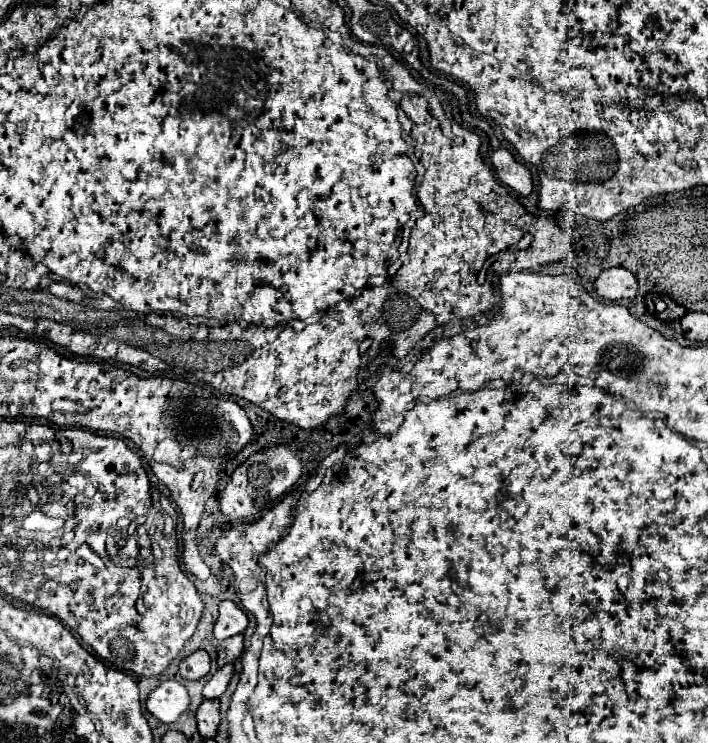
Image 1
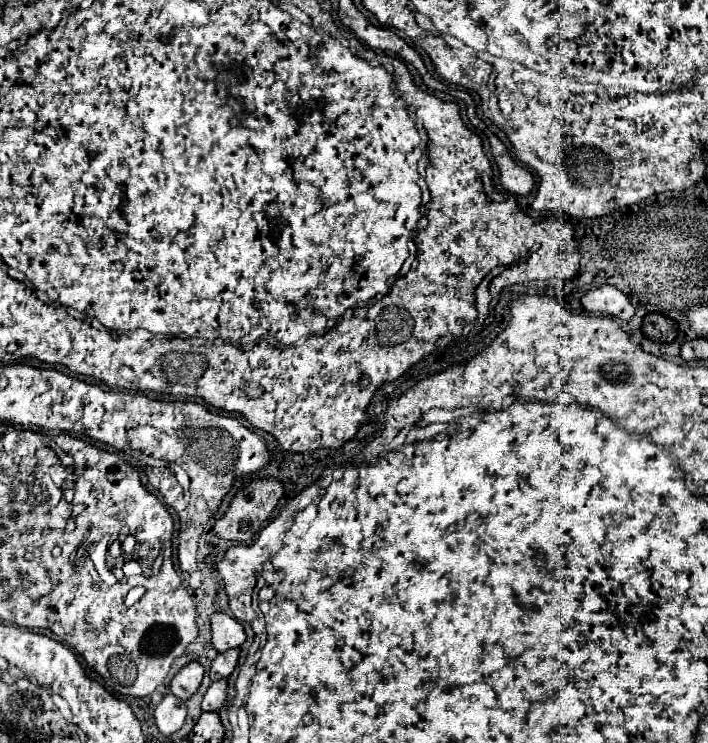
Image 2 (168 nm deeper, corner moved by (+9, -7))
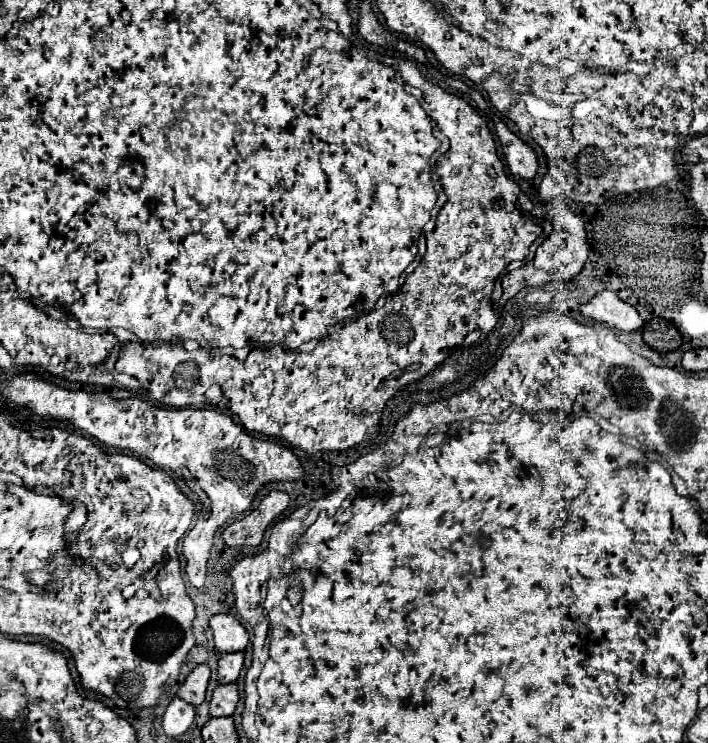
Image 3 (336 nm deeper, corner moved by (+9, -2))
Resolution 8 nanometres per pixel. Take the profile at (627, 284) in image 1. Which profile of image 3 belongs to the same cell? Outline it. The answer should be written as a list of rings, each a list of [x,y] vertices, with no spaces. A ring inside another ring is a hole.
[[[603,290],[595,294],[589,302],[585,302],[581,306],[581,314],[585,318],[605,322],[607,326],[617,328],[621,332],[631,332],[643,326],[639,312],[631,304],[623,302],[615,292],[609,290]]]

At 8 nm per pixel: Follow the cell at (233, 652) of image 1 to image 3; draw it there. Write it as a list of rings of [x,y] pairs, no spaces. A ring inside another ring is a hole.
[[[229,652],[219,658],[219,668],[217,668],[217,680],[219,684],[229,684],[235,682],[241,674],[243,666],[243,652]]]

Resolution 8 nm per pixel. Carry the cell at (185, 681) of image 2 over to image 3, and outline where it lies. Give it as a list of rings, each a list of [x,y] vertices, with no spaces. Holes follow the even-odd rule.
[[[199,664],[189,672],[185,682],[179,686],[177,696],[183,698],[185,702],[193,704],[193,706],[199,706],[205,700],[207,682],[209,682],[209,666],[207,664]]]

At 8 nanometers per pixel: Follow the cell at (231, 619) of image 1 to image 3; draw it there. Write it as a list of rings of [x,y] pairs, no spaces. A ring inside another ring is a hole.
[[[215,614],[209,620],[213,634],[215,634],[215,646],[219,652],[239,652],[245,650],[249,642],[249,634],[243,628],[243,624],[231,616],[231,614]]]

